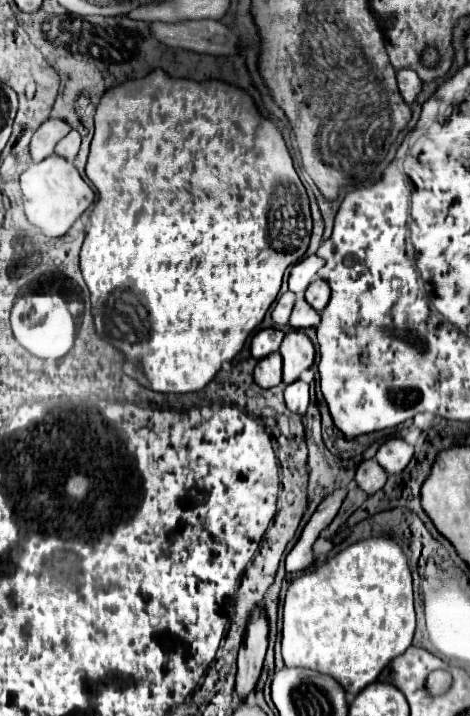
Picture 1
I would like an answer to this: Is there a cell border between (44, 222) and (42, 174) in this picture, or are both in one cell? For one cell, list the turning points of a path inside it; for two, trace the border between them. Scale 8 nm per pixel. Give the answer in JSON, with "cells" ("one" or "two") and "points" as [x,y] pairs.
{"cells":"one","points":[[44,198]]}

